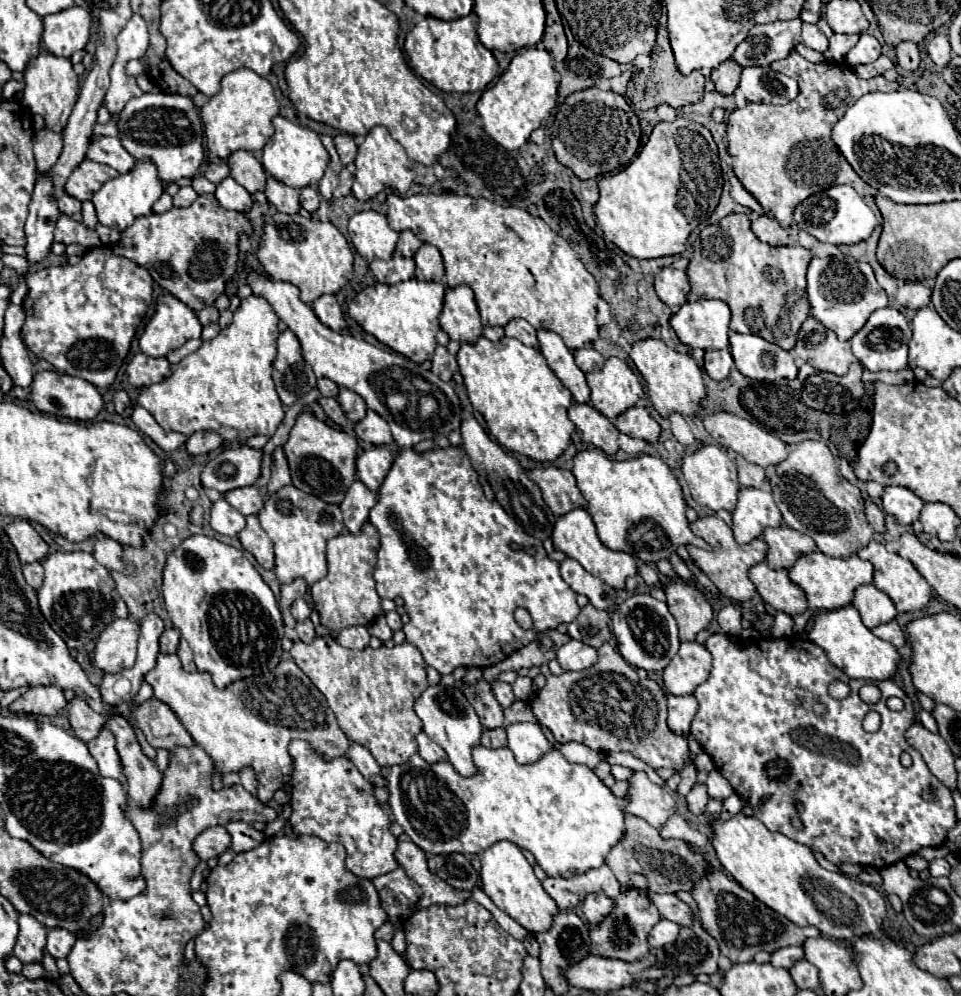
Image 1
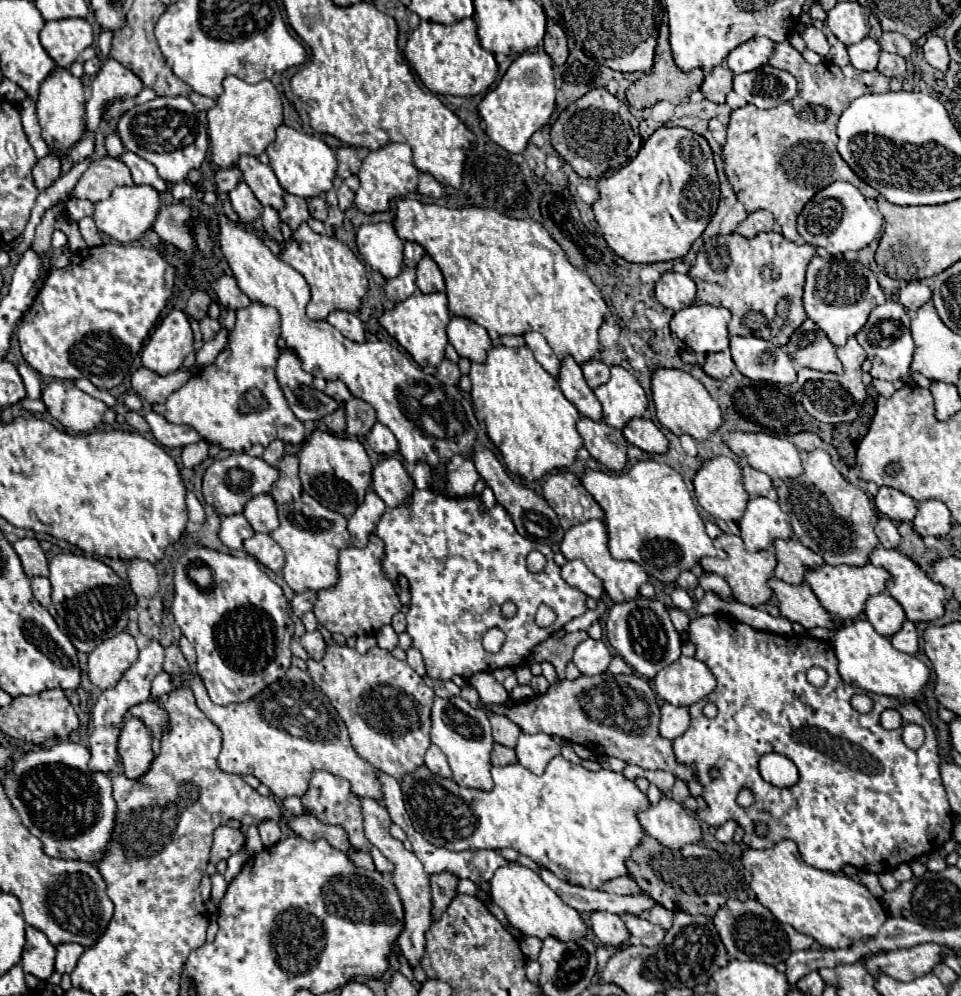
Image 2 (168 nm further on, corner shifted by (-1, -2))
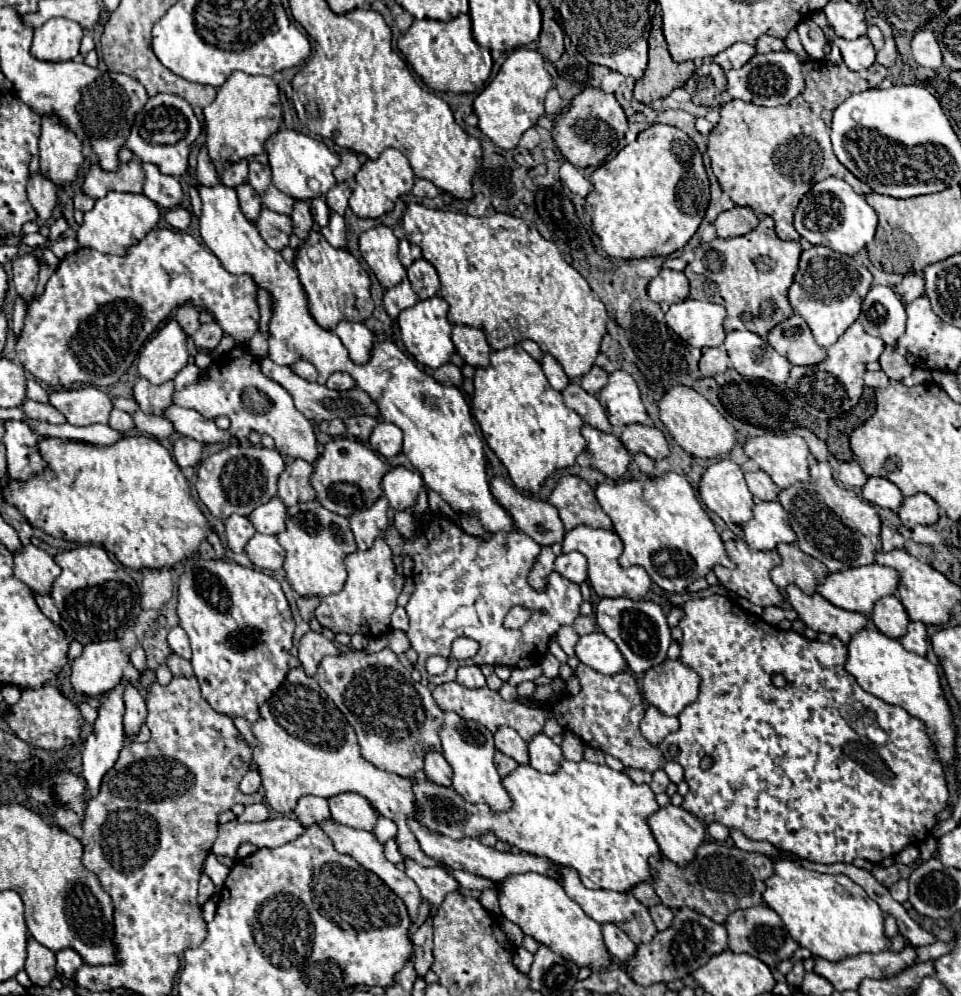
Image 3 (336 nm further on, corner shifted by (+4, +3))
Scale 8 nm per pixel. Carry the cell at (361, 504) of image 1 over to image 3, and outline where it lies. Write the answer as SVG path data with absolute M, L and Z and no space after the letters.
M379 498L369 510L353 514L349 518L351 530L355 534L359 550L369 550L377 536L385 536L387 526L391 526L391 514L387 506L387 498Z

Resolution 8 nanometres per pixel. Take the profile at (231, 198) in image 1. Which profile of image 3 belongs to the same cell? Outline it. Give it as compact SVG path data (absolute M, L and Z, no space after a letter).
M241 184L235 190L237 190L239 206L241 206L245 218L249 222L255 222L259 218L259 212L261 212L261 198L259 198L259 194L255 194L255 190L249 184Z

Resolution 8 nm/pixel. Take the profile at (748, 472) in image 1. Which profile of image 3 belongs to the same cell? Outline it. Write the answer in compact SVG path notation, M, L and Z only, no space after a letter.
M747 472L745 474L745 480L747 480L747 486L751 490L751 494L759 500L777 500L779 496L779 488L773 484L773 480L763 472Z

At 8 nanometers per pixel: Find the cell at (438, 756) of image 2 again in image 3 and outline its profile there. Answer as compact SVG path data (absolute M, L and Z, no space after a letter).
M429 752L425 756L425 768L423 772L427 774L427 780L439 786L451 786L451 766L439 752Z

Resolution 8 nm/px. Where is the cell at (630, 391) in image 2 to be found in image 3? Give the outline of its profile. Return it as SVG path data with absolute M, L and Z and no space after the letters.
M623 370L609 374L607 386L599 392L597 398L605 406L609 422L615 428L623 428L627 424L645 424L649 418L635 380Z

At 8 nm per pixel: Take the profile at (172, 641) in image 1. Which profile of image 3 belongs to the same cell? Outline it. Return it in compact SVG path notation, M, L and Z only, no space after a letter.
M171 654L169 658L167 658L167 666L169 666L169 670L173 672L173 676L193 676L193 668L191 668L191 662L189 660L185 660L185 658L181 658L181 656L177 656L177 654Z

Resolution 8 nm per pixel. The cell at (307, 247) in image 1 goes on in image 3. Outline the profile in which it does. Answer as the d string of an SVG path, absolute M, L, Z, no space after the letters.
M311 232L309 240L305 240L297 250L295 266L299 270L299 280L307 292L309 312L325 330L335 330L341 320L365 322L373 314L375 306L369 292L369 274L349 252L333 248L319 232Z

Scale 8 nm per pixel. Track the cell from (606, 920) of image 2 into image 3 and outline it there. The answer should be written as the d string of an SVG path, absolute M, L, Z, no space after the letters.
M603 924L603 936L605 936L605 944L609 952L621 962L629 962L635 956L637 944L615 924Z

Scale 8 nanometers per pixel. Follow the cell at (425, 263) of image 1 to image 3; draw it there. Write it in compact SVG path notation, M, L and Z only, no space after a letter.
M423 258L415 260L407 268L407 274L409 274L411 288L415 290L419 300L427 300L427 298L433 298L437 294L439 276L437 276L437 270L427 260L423 260Z

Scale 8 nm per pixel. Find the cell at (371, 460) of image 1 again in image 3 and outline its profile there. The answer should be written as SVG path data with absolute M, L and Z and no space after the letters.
M403 466L391 468L383 478L383 492L393 510L413 508L423 486L425 484L423 484L421 474L407 470Z

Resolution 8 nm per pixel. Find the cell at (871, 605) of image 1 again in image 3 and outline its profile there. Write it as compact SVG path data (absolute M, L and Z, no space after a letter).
M887 596L879 600L875 604L871 620L889 638L903 638L903 634L907 632L907 624L909 624L909 616L903 604L895 596Z

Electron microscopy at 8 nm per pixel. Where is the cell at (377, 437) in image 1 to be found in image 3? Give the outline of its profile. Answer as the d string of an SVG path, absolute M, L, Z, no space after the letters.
M379 422L369 438L369 444L375 452L383 454L385 458L393 458L403 450L403 432L391 422Z

